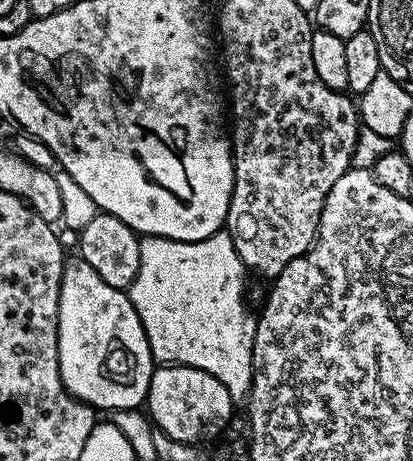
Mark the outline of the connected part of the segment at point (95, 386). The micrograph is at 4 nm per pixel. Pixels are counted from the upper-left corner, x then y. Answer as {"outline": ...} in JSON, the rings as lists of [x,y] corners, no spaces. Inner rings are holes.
{"outline":[[[67,258],[60,277],[58,360],[66,392],[99,412],[133,411],[146,401],[148,348],[144,325],[121,287],[108,285],[88,261]]]}

